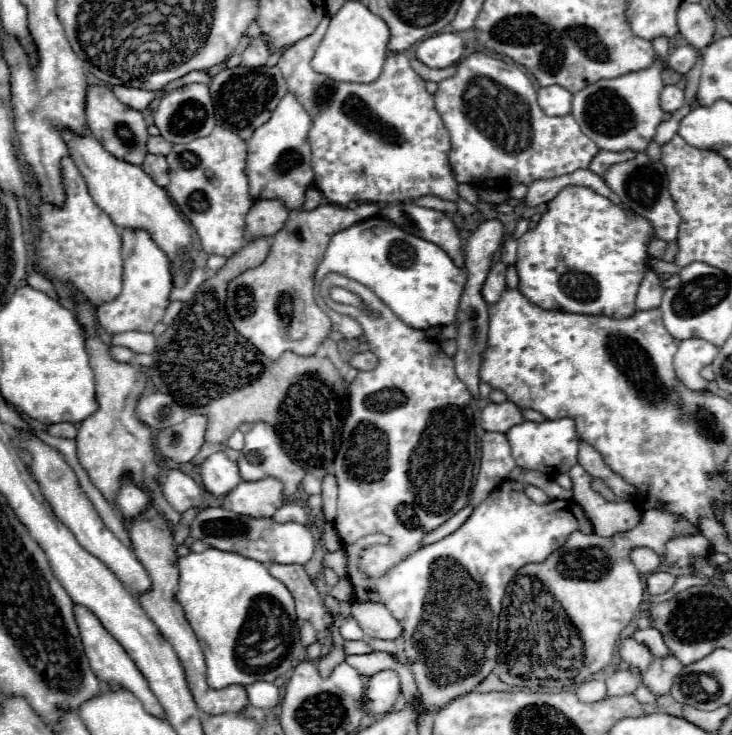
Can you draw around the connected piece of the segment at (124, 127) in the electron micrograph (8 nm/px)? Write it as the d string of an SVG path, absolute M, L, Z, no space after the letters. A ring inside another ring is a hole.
M90 85L86 93L86 123L88 131L104 145L106 151L116 155L118 159L124 159L134 165L142 165L146 151L146 123L142 119L142 113L124 105L116 99L112 89L108 85Z

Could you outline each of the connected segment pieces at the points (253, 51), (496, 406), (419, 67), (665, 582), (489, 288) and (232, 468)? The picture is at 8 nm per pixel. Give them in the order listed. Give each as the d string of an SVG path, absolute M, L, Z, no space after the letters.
M252 39L252 43L242 53L242 65L248 67L248 69L256 69L256 67L266 65L268 57L270 57L268 45L264 41L260 41L260 39Z
M512 401L488 403L482 409L482 427L486 431L506 433L510 427L514 427L514 425L518 425L522 421L524 421L524 417L522 417L520 409Z
M412 59L412 69L414 69L414 71L416 71L424 81L436 81L436 83L440 83L442 79L446 79L446 77L450 77L450 75L454 75L454 73L456 73L456 67L430 69L428 65L420 63L418 59Z
M658 571L658 573L652 573L652 575L648 577L648 583L646 583L646 585L648 585L650 595L658 595L658 593L670 591L670 589L674 587L674 583L676 583L676 577L674 577L674 575Z
M498 261L496 265L492 265L492 269L488 273L488 279L486 279L484 287L482 287L482 295L484 295L484 299L488 303L496 303L500 299L502 291L506 289L504 275L506 275L506 265L502 261Z
M218 451L214 455L210 455L202 467L202 483L204 483L204 489L216 497L220 495L226 495L228 491L232 491L242 479L240 479L240 473L238 473L238 467L234 461L230 461L226 457L226 453Z

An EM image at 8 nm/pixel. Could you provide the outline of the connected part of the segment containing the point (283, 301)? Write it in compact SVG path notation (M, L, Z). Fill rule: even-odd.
M326 203L314 211L290 211L286 225L272 237L266 261L252 271L244 271L228 285L226 311L236 331L272 361L284 351L314 355L330 333L330 319L314 301L316 267L332 235L378 215L378 209L376 203L362 203L354 209Z

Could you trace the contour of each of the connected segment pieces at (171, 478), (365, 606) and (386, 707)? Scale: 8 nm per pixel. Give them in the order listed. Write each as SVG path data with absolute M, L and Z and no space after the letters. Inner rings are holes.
M168 469L162 475L162 493L166 501L178 511L184 513L190 507L198 507L202 503L202 487L180 469Z
M354 601L352 617L358 621L362 631L368 637L376 639L396 639L402 635L402 625L382 603L372 601Z
M380 671L372 675L366 687L366 711L370 715L382 715L392 711L398 693L400 683L394 671Z

